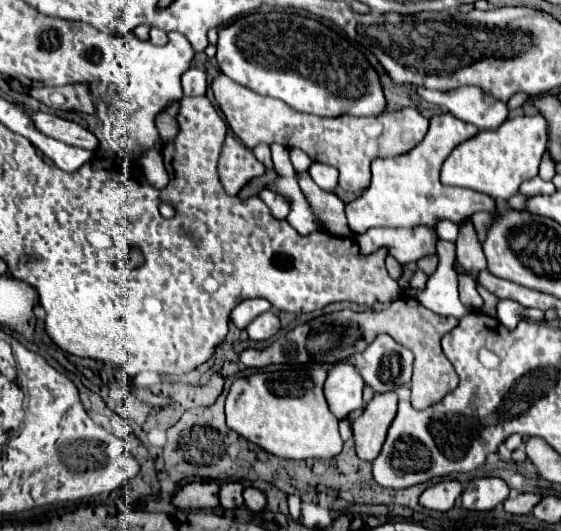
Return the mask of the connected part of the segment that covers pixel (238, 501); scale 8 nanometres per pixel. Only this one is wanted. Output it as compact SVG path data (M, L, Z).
M229 482L229 484L221 484L219 490L219 504L225 510L233 510L233 508L241 508L243 506L243 486L239 482Z

